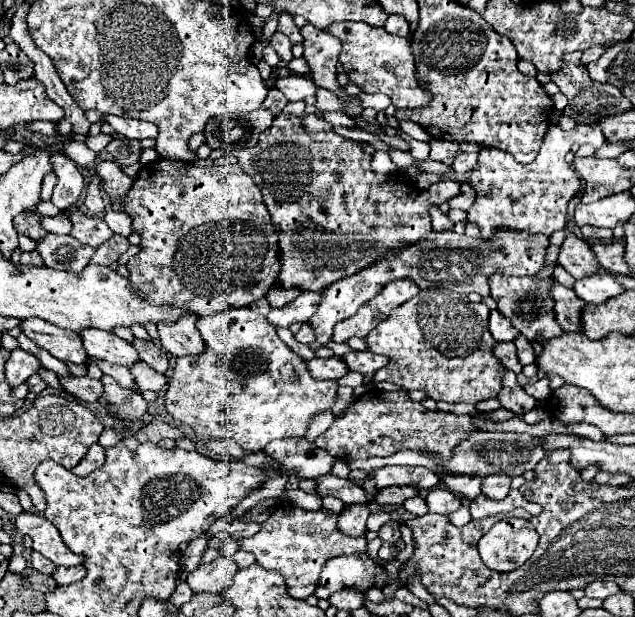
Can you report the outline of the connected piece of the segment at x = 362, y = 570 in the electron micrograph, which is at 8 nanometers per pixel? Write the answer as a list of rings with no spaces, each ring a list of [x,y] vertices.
[[[340,556],[326,562],[314,594],[318,598],[328,598],[342,588],[356,588],[364,592],[376,582],[378,586],[384,586],[386,570],[376,566],[370,556],[358,556],[354,560],[352,556]]]

